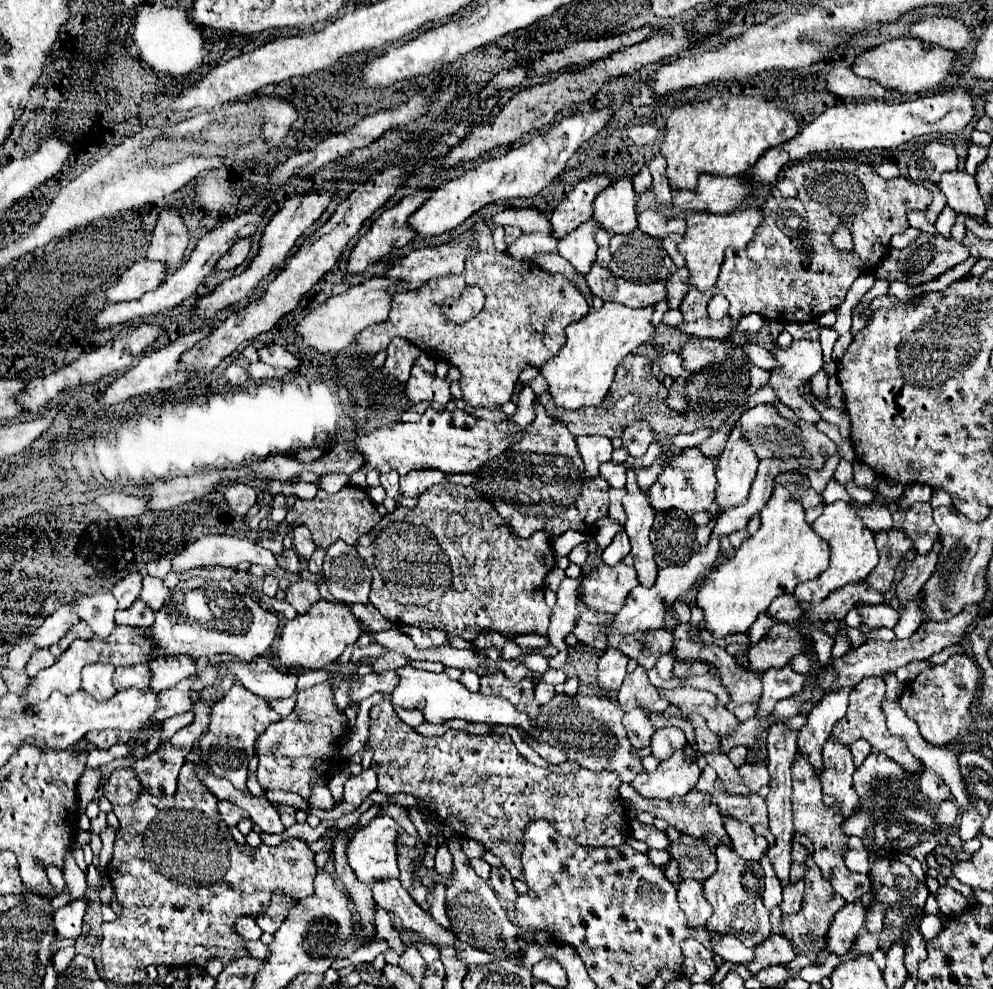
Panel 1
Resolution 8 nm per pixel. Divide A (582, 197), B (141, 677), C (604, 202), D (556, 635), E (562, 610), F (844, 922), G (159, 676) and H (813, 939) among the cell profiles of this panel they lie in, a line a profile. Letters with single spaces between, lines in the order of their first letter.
A
B
C
D E
F
G
H

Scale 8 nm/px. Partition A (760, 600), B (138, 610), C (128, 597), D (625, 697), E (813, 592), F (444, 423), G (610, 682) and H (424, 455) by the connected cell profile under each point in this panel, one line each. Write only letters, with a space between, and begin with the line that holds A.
A
B
C
D
E
F H
G

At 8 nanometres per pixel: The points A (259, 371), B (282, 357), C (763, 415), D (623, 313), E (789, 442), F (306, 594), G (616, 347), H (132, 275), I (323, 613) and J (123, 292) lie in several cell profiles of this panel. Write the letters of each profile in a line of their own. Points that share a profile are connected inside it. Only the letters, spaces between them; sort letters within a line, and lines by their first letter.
A
B
C E
D G
F
H J
I

